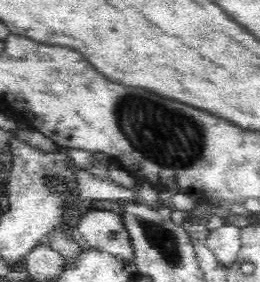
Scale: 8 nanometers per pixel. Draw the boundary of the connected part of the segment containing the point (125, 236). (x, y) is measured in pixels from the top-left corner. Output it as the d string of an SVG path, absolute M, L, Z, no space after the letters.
M86 208L77 226L84 241L98 252L104 252L127 264L135 258L132 238L123 220L123 212Z

